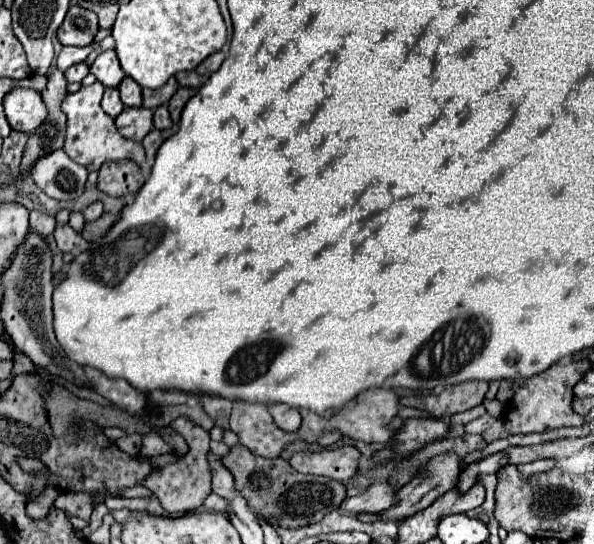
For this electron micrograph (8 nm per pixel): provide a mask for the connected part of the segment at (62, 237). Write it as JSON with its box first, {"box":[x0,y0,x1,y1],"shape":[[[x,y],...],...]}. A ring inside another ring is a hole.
{"box":[55,225,91,253],"shape":[[[57,225],[55,227],[55,241],[57,241],[57,247],[65,253],[65,251],[73,251],[73,253],[83,253],[91,247],[89,241],[85,241],[79,233],[75,233],[71,229],[71,225]]]}

